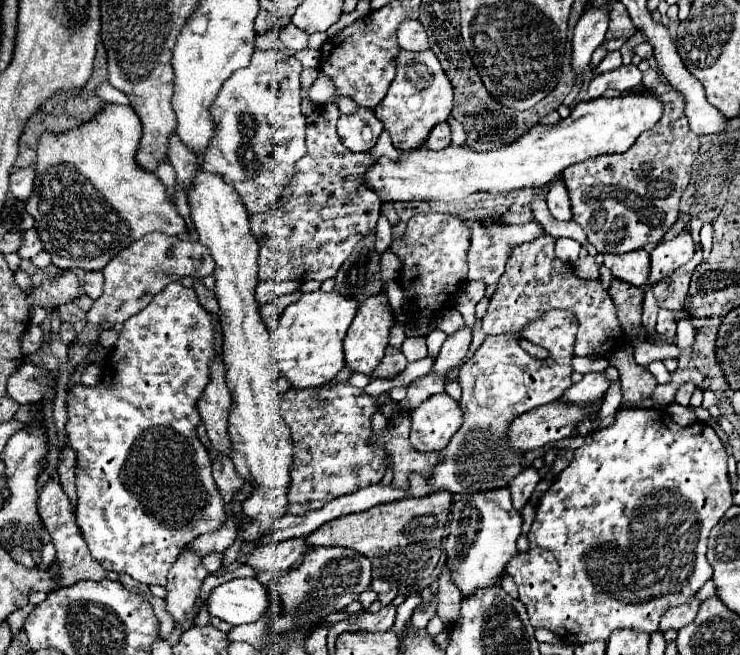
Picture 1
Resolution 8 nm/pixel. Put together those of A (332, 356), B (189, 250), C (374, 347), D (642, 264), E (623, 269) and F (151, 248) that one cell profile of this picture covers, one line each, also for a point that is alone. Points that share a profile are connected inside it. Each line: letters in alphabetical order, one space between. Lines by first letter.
A
B F
C
D E

